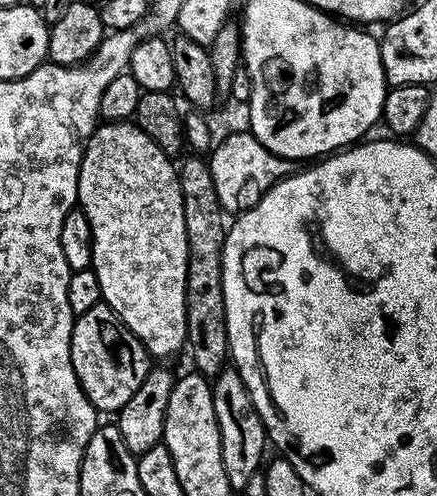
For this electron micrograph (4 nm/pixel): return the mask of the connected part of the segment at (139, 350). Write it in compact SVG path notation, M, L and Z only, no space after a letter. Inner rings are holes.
M105 303L75 316L70 354L76 379L84 395L88 395L92 407L102 415L117 414L124 403L128 403L128 399L136 395L140 383L144 383L144 375L148 375L152 368L152 358L140 339L136 339L136 335L128 331L116 311L109 309Z

